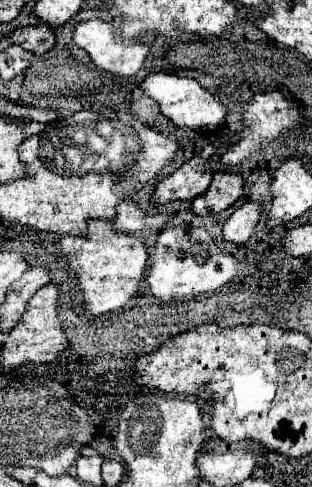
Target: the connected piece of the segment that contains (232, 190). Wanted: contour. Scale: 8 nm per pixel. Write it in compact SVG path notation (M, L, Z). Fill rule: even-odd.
M215 172L209 190L203 194L205 206L211 212L229 208L243 194L243 178L233 172Z

